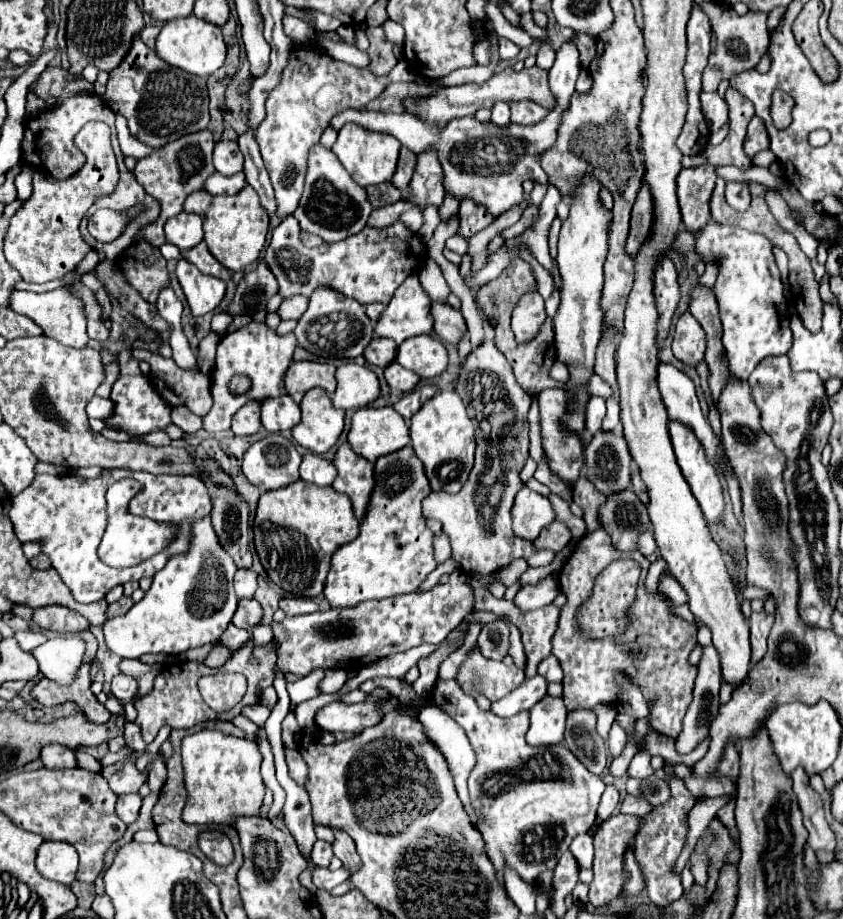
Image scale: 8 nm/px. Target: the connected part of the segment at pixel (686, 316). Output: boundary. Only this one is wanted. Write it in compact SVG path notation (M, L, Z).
M688 311L682 313L676 323L676 333L672 341L672 351L676 359L680 359L684 365L694 367L704 359L704 349L706 349L706 337L696 317Z

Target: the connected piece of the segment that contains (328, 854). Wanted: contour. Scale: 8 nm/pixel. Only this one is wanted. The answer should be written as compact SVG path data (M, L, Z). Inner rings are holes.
M316 841L314 845L312 845L312 861L314 861L314 865L318 865L318 867L328 867L328 863L330 863L330 859L334 857L334 853L332 853L332 845L328 843L328 841Z

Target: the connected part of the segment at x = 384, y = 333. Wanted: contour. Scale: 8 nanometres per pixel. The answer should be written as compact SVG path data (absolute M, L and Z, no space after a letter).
M412 273L394 293L392 301L380 315L374 333L378 337L390 337L398 345L416 335L430 335L434 319L430 319L430 295Z

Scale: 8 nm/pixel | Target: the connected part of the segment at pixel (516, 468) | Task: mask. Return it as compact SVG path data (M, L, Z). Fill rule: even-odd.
M486 339L470 353L460 369L456 393L468 405L468 413L476 427L476 463L466 485L456 493L430 493L422 501L424 517L438 519L452 543L452 557L466 573L492 575L510 561L524 557L530 567L546 567L554 559L554 551L536 551L530 541L522 541L512 531L510 509L516 493L524 487L518 473L528 459L528 409L532 397L516 383L510 363ZM472 389L490 389L488 395L474 395Z

